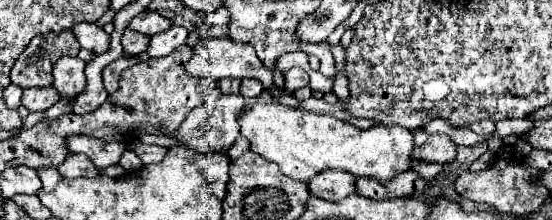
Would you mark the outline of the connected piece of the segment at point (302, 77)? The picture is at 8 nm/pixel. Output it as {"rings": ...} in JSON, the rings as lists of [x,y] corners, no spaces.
{"rings":[[[290,68],[286,74],[284,74],[284,88],[288,92],[294,92],[302,86],[308,86],[308,74],[302,70],[302,68]]]}

